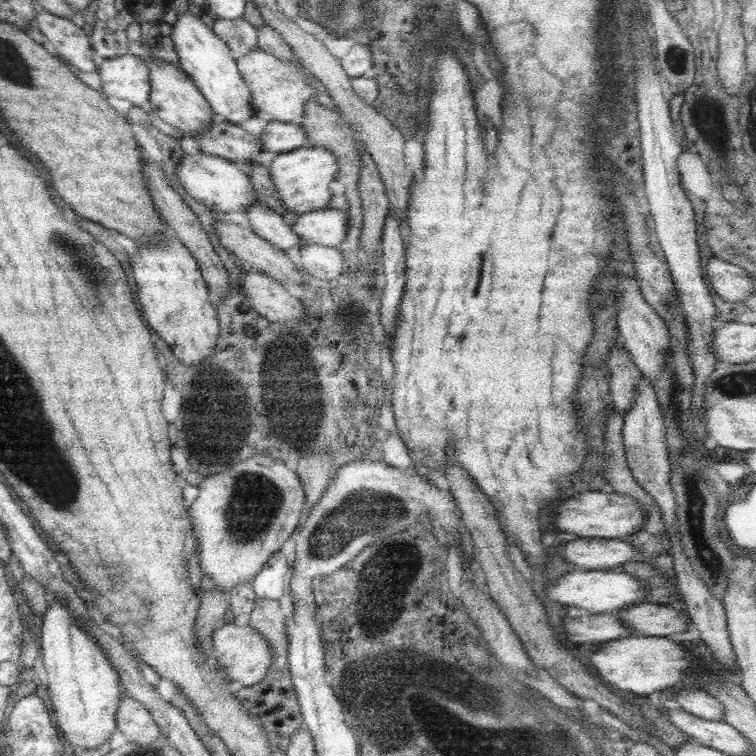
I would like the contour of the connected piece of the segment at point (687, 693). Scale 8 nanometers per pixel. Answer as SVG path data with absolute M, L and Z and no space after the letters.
M680 690L675 694L675 706L691 716L709 721L721 721L724 707L709 694L701 690Z

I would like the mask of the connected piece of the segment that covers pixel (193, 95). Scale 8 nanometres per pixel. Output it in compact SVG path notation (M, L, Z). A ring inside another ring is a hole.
M152 55L143 62L149 71L150 112L153 112L159 120L163 120L165 124L169 124L171 128L175 128L183 137L191 137L195 132L201 132L211 122L212 110L187 74L178 66L171 66Z

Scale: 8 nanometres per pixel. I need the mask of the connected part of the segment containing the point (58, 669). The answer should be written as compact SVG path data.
M55 597L47 598L47 605L45 605L45 613L41 617L41 624L39 630L39 649L33 641L32 633L29 630L28 622L30 618L25 619L23 625L23 645L21 645L21 655L19 660L15 663L20 669L29 670L40 653L41 664L47 674L47 685L45 687L46 693L49 695L49 702L51 702L50 714L55 720L55 726L58 734L62 737L64 742L70 744L69 749L81 748L91 750L95 746L107 743L110 735L116 730L115 727L115 714L120 702L120 684L119 677L105 653L103 648L97 645L95 639L89 637L85 633L85 629L79 627L79 622L75 621L75 617L67 611L67 606L63 601L55 599Z

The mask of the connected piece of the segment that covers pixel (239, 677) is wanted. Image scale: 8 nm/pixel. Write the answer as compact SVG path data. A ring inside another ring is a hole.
M222 623L213 631L211 638L214 662L223 671L223 679L231 682L236 689L256 685L267 674L271 664L271 647L259 631L249 625L239 627L232 623Z

